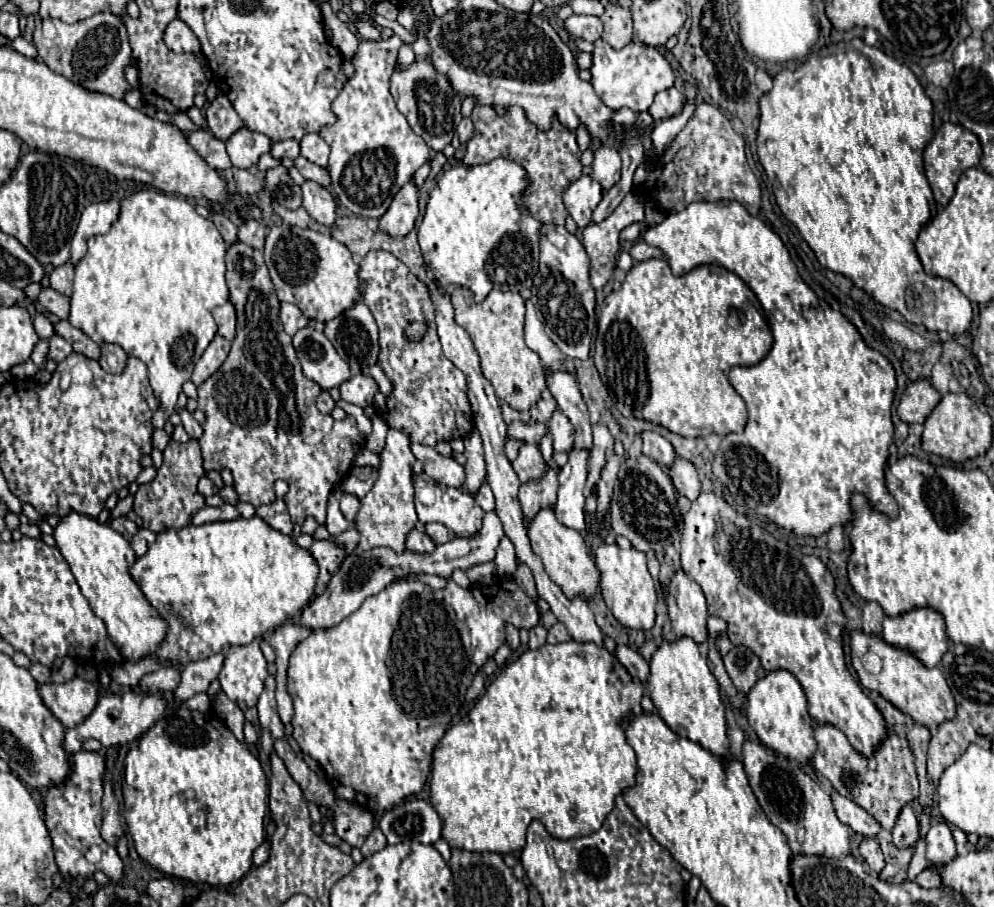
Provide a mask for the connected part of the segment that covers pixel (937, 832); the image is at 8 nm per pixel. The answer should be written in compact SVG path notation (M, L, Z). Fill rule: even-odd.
M947 822L933 824L927 832L927 860L929 864L947 864L957 856L955 840Z

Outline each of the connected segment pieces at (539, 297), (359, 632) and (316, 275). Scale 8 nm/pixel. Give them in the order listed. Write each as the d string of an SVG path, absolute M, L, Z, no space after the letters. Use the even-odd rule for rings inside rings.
M541 226L539 230L539 272L531 286L531 302L537 308L537 316L543 322L547 336L569 358L587 360L591 348L591 332L595 328L595 290L589 282L589 256L575 234L569 234L565 226ZM553 228L565 238L565 246L555 246L547 232Z
M409 578L409 580L399 580L391 586L387 586L383 592L379 592L375 596L369 596L359 610L355 610L351 616L343 618L335 628L309 634L293 650L289 658L289 670L287 670L287 692L293 698L293 704L295 704L295 716L291 720L293 736L295 736L297 744L301 746L303 754L309 754L311 758L315 758L321 764L323 772L327 774L329 784L333 786L333 790L339 798L349 800L349 802L357 802L357 804L369 808L371 812L381 814L381 812L391 810L395 804L403 802L405 798L421 792L421 788L427 782L427 776L431 772L431 752L433 752L435 744L441 740L441 736L449 728L453 716L459 712L459 708L465 700L465 692L467 692L469 684L473 682L473 676L477 674L477 670L505 642L505 624L507 622L511 622L513 626L523 626L527 630L533 628L539 622L537 604L513 580L503 580L499 584L485 586L485 588L463 590L449 578L447 588L433 590L431 586Z
M273 226L265 240L265 264L281 302L295 304L307 318L327 322L355 304L359 296L359 264L345 244L333 236L297 226Z

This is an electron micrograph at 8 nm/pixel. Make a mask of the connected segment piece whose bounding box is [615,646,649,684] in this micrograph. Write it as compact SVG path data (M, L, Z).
M617 646L615 656L629 670L631 676L635 676L643 684L647 684L647 678L649 678L649 662L637 650L633 650L629 646Z

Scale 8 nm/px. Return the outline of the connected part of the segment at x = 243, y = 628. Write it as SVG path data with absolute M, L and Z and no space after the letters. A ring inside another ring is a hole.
M253 516L249 520L237 518L227 522L211 522L201 526L185 526L181 536L177 530L163 530L157 534L155 544L149 552L131 568L135 582L147 584L147 600L167 618L169 632L159 648L163 648L163 658L173 658L181 666L193 660L205 660L225 646L247 646L257 636L273 632L283 622L291 620L313 596L317 582L317 562L309 550L295 544L293 536L281 534L271 528L263 518Z

